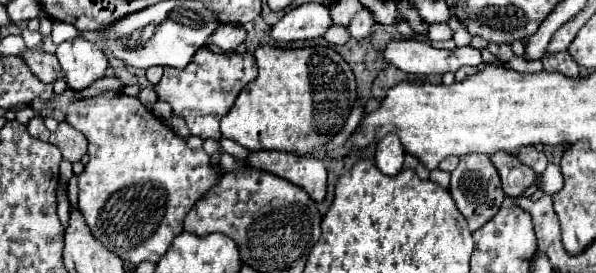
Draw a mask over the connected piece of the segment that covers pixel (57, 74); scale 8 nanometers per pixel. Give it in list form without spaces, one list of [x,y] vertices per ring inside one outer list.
[[[28,50],[22,54],[22,58],[26,60],[26,64],[30,66],[30,70],[46,84],[52,84],[54,80],[64,78],[62,70],[58,68],[58,60],[54,54],[48,52],[36,52],[36,50]]]

